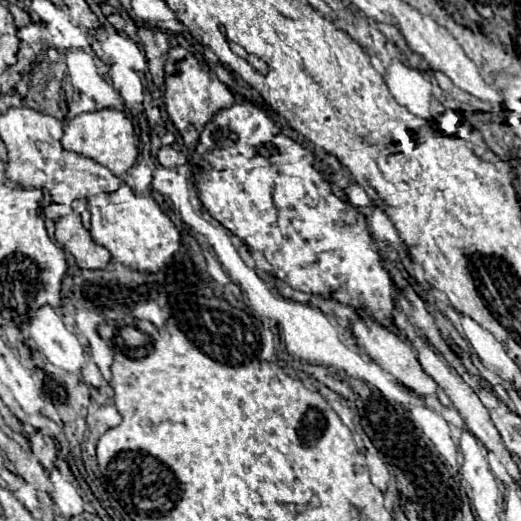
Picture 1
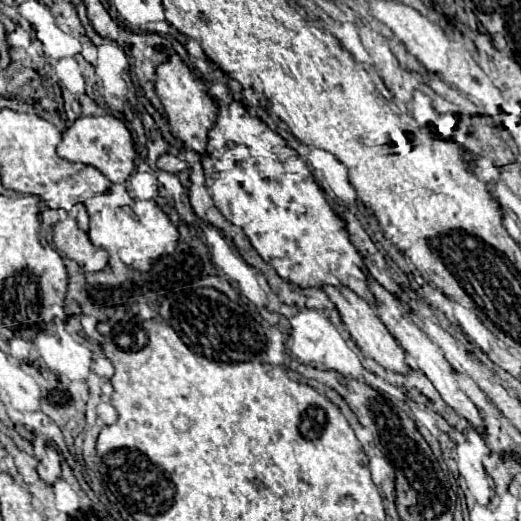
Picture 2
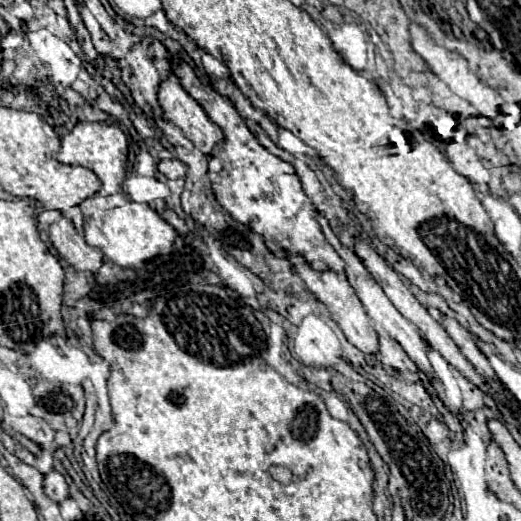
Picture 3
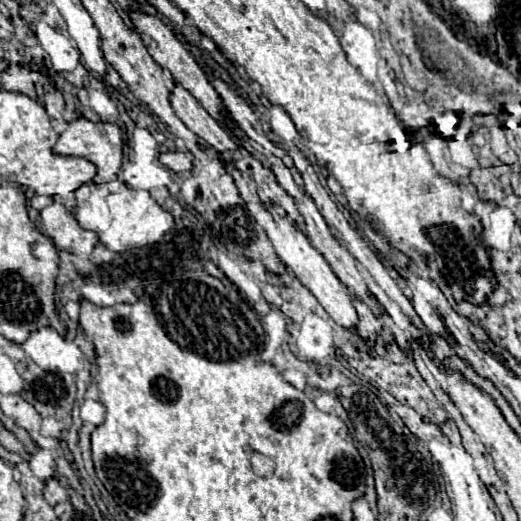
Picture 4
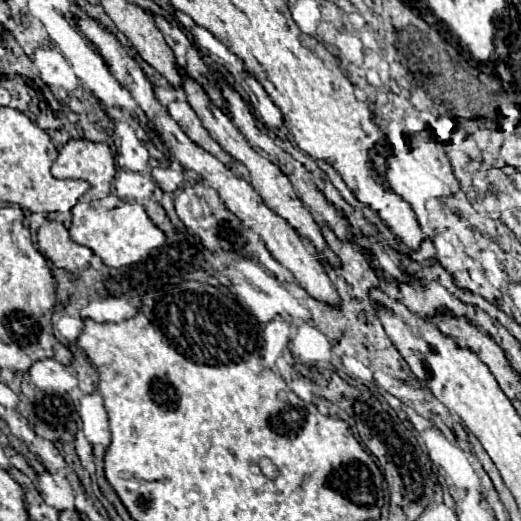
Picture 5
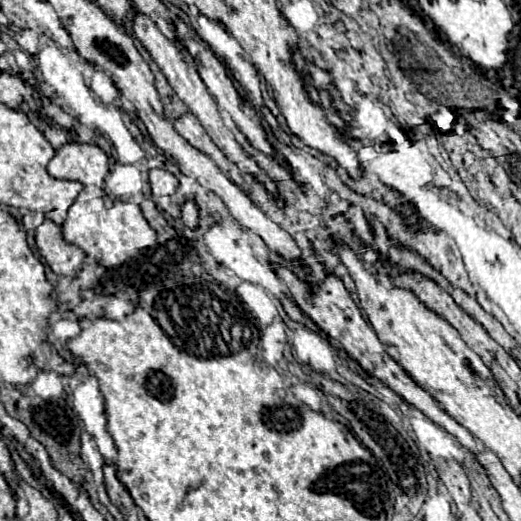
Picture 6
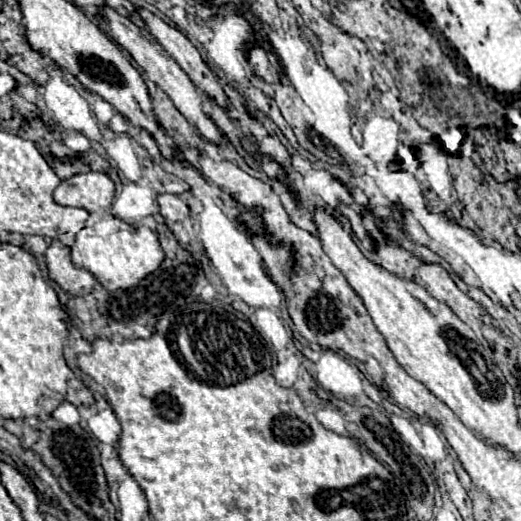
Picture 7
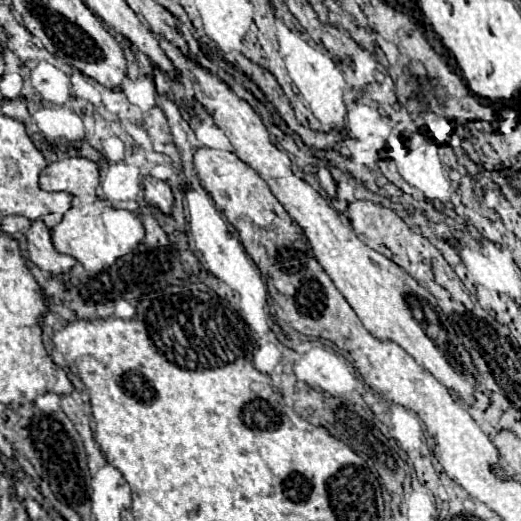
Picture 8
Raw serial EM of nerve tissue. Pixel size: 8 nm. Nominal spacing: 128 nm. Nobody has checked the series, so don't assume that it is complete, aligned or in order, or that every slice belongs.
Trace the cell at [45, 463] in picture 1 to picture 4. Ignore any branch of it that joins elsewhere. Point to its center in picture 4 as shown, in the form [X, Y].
[55, 493]

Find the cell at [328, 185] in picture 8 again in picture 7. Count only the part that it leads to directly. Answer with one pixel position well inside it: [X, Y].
[354, 219]

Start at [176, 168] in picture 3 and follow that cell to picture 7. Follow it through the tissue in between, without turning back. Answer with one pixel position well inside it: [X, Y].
[173, 207]

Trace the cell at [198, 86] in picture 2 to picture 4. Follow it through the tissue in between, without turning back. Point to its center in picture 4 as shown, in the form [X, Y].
[188, 108]

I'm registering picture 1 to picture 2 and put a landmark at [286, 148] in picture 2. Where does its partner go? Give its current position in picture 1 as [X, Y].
[285, 151]

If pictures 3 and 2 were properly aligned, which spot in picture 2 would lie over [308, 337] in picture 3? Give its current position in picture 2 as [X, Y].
[308, 337]

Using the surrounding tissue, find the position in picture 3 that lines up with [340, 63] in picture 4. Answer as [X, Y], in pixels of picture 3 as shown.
[331, 67]

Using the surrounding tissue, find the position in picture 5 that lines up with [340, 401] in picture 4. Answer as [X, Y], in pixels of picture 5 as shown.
[346, 406]

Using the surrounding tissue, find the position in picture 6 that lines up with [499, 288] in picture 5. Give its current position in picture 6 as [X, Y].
[498, 293]

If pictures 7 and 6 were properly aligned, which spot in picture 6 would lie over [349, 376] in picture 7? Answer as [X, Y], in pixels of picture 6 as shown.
[332, 362]

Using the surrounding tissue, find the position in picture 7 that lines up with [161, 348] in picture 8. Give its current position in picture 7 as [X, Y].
[180, 367]

